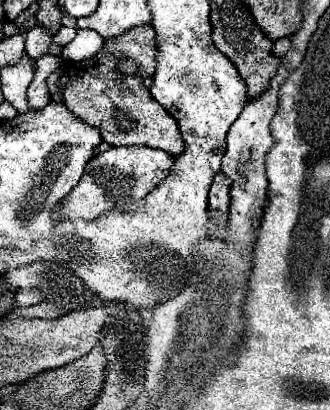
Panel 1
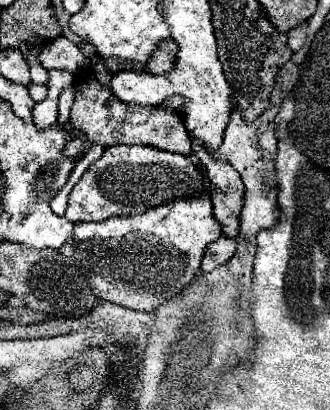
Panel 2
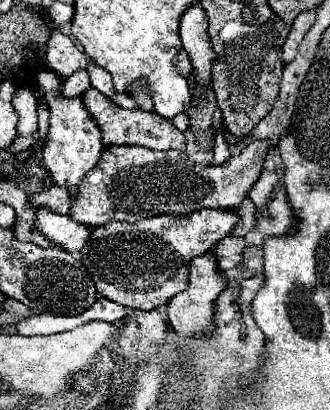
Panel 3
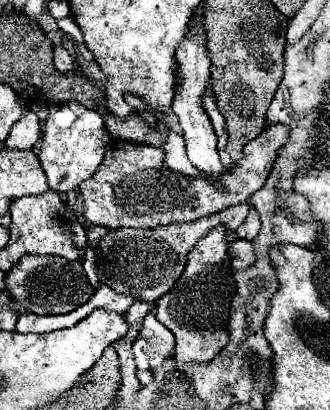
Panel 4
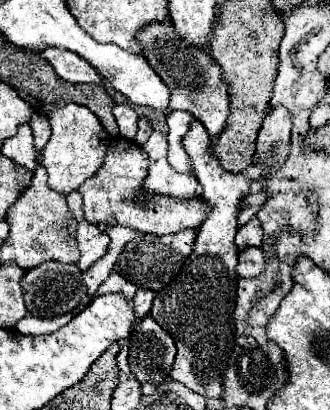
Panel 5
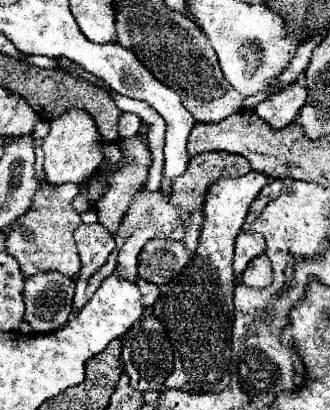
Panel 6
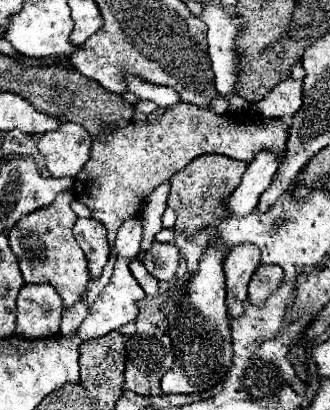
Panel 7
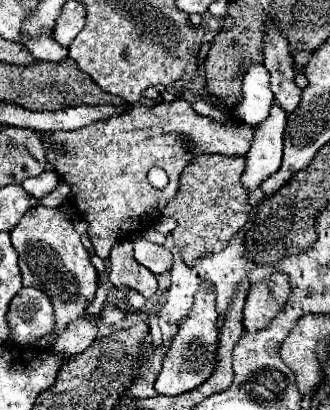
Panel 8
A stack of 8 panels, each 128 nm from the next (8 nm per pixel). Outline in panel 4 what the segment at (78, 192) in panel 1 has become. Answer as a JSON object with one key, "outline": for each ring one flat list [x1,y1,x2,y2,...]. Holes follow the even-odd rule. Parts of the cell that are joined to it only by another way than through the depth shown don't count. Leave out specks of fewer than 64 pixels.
{"outline":[[274,124,248,142,244,158,224,172,224,180,220,180,224,188,216,188,216,184,212,184,212,180,204,180,204,176,190,178,180,172,172,172,164,164,162,148,114,140,108,144,102,166,88,180,84,180,84,184,80,184,80,194,84,198,82,216,94,226,152,228,172,222,190,222,226,210,234,204,242,204,266,182,276,160,276,150,286,144,288,132,288,126]]}

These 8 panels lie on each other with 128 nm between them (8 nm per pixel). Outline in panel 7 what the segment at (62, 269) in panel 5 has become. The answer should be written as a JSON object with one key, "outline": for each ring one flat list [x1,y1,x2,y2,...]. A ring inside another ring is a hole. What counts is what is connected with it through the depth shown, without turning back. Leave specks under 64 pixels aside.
{"outline":[[24,284,18,294,16,334,24,338,48,338,58,334,62,314,62,296,50,284]]}

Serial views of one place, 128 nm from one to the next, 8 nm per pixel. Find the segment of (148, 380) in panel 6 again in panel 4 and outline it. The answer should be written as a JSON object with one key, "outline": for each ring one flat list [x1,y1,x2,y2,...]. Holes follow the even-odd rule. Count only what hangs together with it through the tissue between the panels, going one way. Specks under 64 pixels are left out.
{"outline":[[150,312,144,318,144,326,134,342,134,362,138,370,154,370,164,364,168,356,174,354,172,332,156,320]]}

